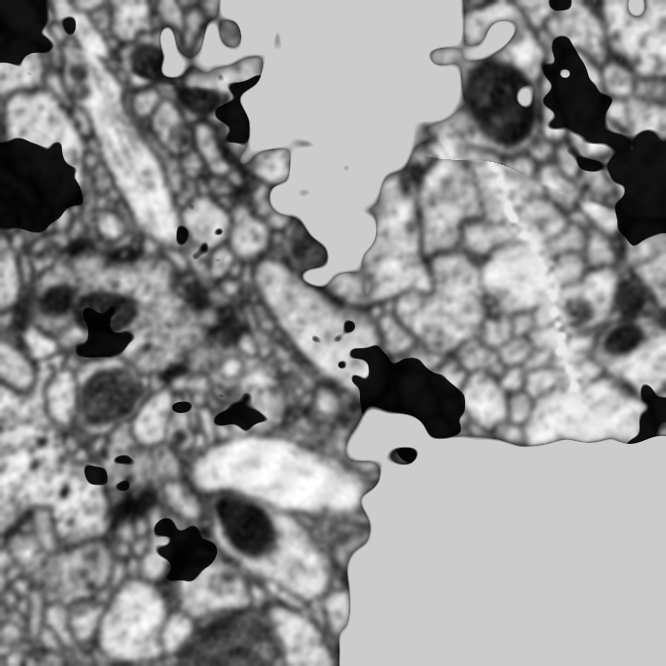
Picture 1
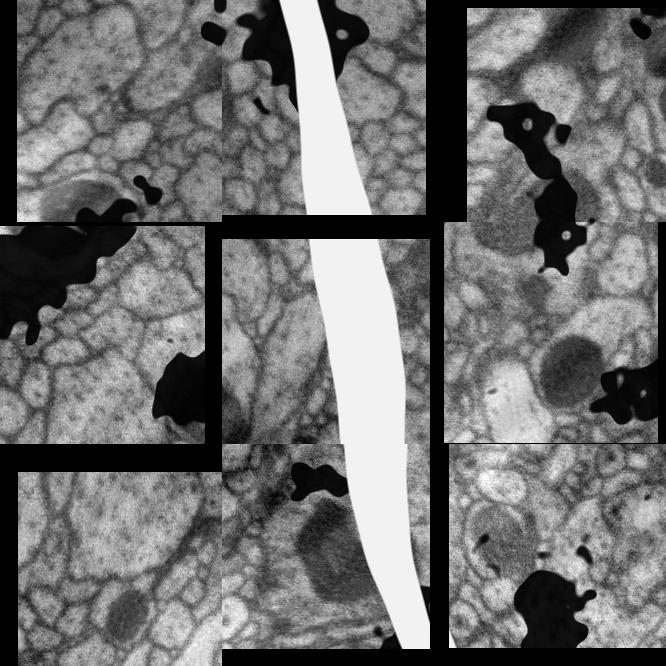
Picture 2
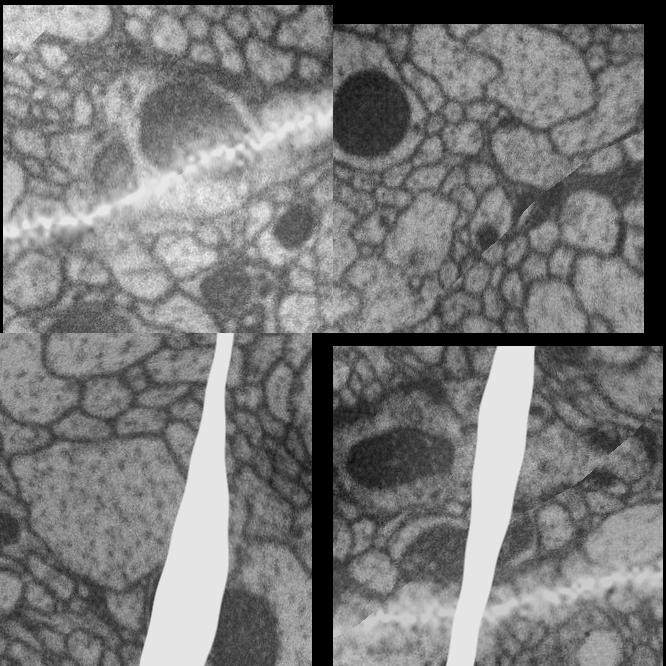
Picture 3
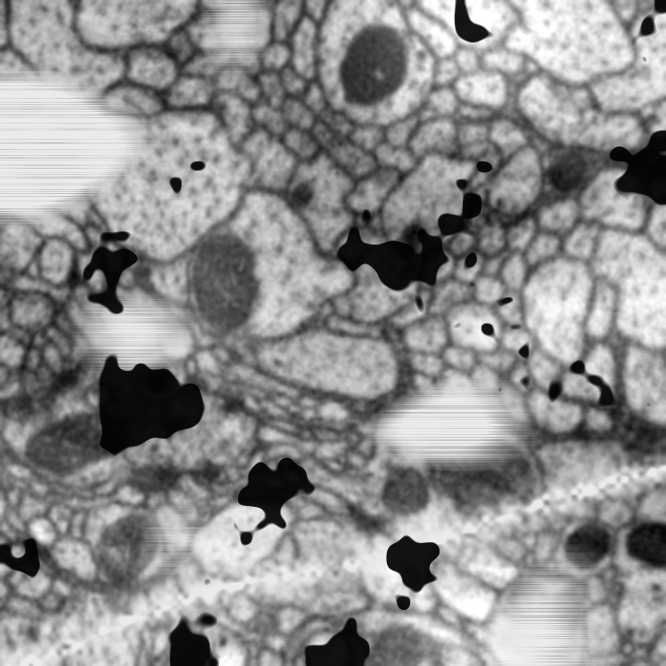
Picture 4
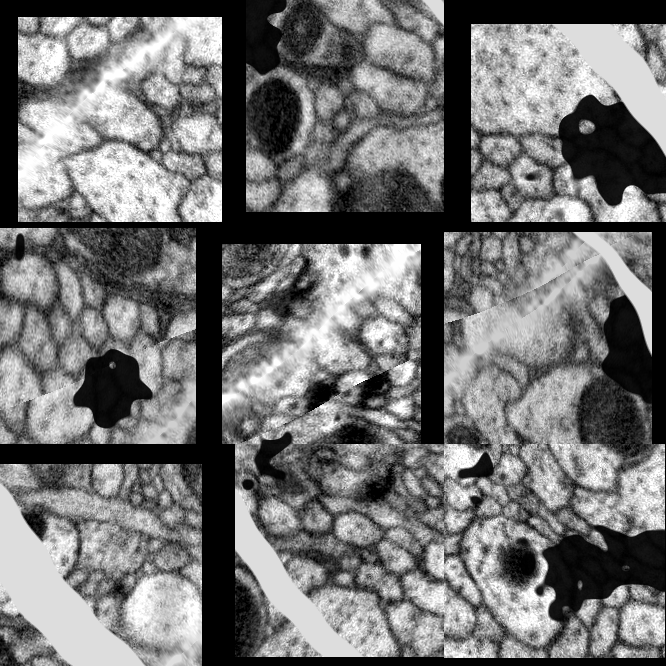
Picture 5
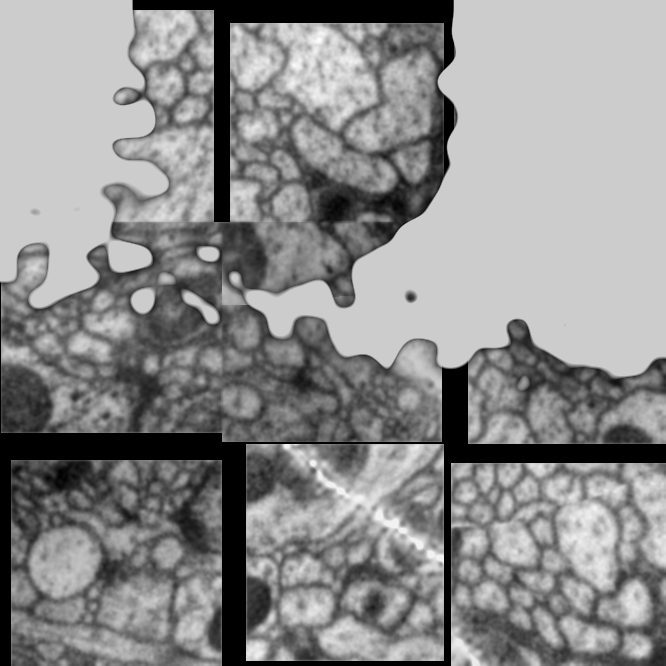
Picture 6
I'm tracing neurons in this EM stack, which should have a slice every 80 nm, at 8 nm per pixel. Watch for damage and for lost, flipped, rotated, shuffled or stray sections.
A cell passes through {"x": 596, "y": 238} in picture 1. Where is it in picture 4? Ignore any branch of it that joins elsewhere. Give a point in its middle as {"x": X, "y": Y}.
{"x": 503, "y": 132}

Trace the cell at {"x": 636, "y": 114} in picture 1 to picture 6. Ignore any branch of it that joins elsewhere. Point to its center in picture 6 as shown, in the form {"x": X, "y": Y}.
{"x": 326, "y": 75}

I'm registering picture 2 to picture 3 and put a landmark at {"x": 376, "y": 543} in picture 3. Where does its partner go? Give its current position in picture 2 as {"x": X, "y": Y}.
{"x": 478, "y": 584}

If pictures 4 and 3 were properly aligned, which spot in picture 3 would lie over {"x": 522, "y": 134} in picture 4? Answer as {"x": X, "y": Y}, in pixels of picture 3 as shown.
{"x": 497, "y": 180}

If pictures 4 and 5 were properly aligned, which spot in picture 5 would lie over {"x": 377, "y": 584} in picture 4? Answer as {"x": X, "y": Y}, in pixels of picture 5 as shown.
{"x": 60, "y": 540}

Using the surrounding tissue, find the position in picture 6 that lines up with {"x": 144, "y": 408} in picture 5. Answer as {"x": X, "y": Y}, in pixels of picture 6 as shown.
{"x": 458, "y": 510}

